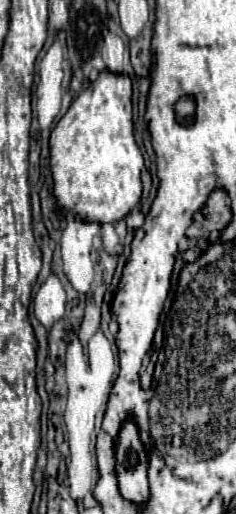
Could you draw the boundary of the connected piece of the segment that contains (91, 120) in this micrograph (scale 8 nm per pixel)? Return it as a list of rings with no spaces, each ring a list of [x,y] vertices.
[[[102,71],[100,77],[72,101],[70,109],[56,123],[50,135],[50,169],[54,177],[56,203],[60,209],[72,209],[74,215],[98,223],[112,223],[126,217],[126,213],[140,201],[140,171],[144,167],[144,159],[132,131],[132,81],[124,73]]]

